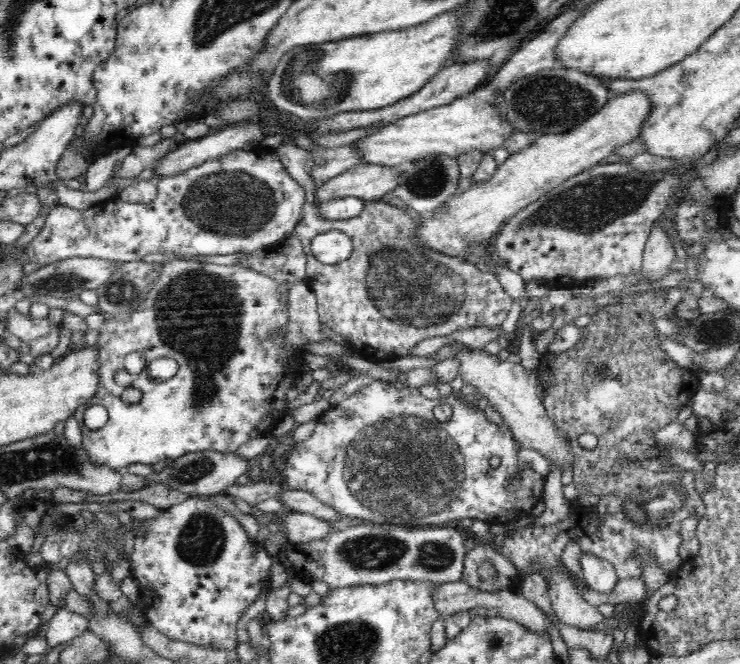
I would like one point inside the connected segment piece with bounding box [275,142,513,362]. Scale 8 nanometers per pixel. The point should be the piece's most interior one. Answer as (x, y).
(391, 293)

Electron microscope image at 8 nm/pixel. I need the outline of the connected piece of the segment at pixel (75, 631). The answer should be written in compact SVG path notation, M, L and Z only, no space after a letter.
M59 607L49 620L45 638L50 648L56 648L82 636L88 628L89 620L84 615Z

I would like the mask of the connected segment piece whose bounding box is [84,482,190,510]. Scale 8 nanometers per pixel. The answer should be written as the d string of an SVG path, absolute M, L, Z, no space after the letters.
M160 482L132 492L121 490L120 492L114 492L114 494L103 494L102 496L88 493L84 501L107 505L110 501L137 500L164 510L188 498L190 498L189 493L170 489L163 482Z

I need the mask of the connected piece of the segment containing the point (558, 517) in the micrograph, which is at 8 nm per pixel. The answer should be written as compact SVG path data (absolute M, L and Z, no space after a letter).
M556 463L545 474L543 501L545 509L532 525L550 526L569 517L572 502L564 496L560 467Z

